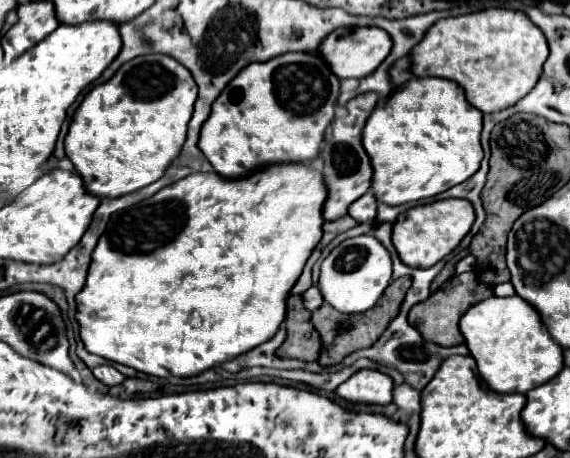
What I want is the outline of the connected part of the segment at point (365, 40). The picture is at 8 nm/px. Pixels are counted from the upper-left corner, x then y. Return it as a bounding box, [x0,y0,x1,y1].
[319,26,391,78]

